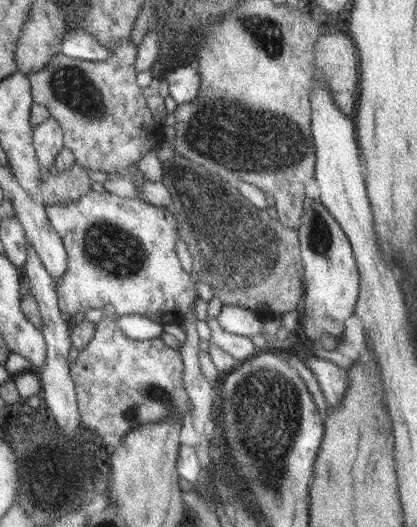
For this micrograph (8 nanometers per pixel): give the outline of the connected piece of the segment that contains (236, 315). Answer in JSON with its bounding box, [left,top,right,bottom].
[217,305,263,338]

